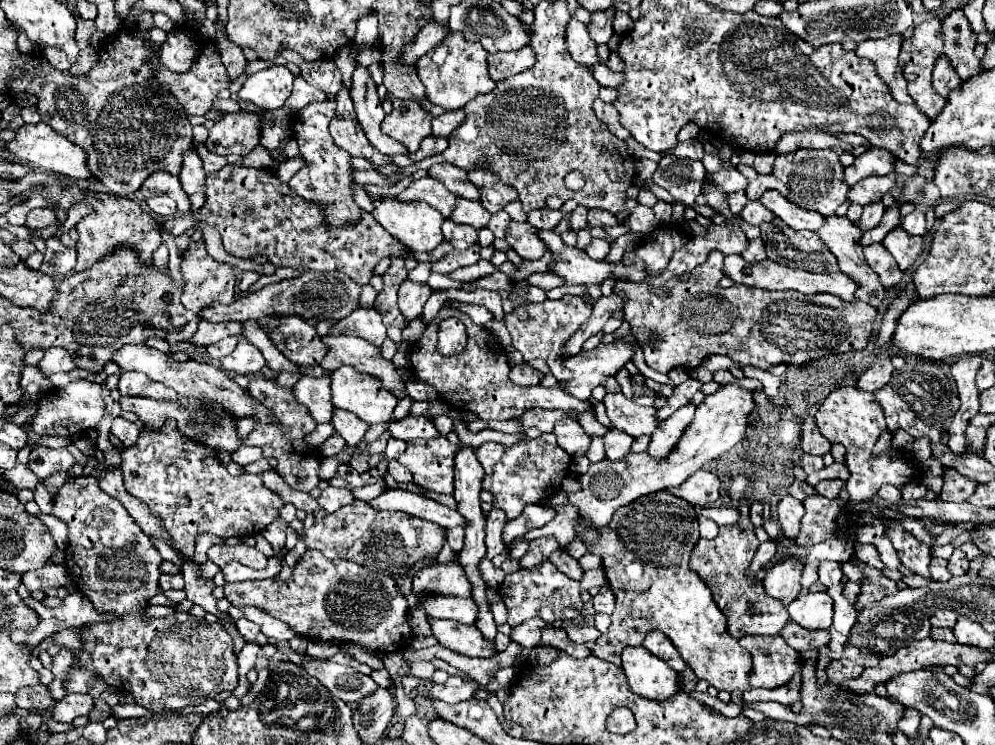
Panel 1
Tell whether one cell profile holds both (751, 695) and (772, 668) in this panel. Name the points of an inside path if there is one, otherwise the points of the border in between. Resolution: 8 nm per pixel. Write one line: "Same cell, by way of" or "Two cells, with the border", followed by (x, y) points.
Two cells, with the border (751, 688), (775, 689), (789, 683), (795, 678), (795, 674), (800, 673)

